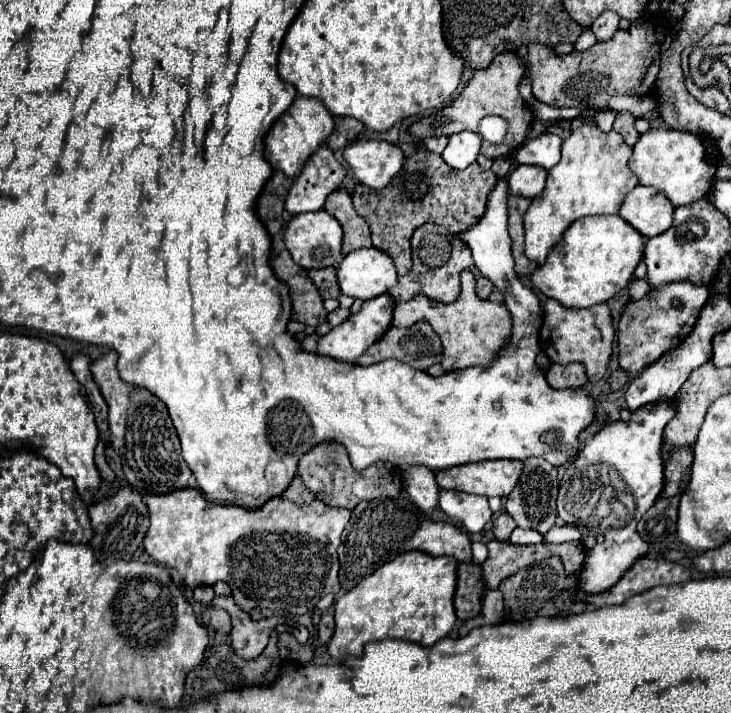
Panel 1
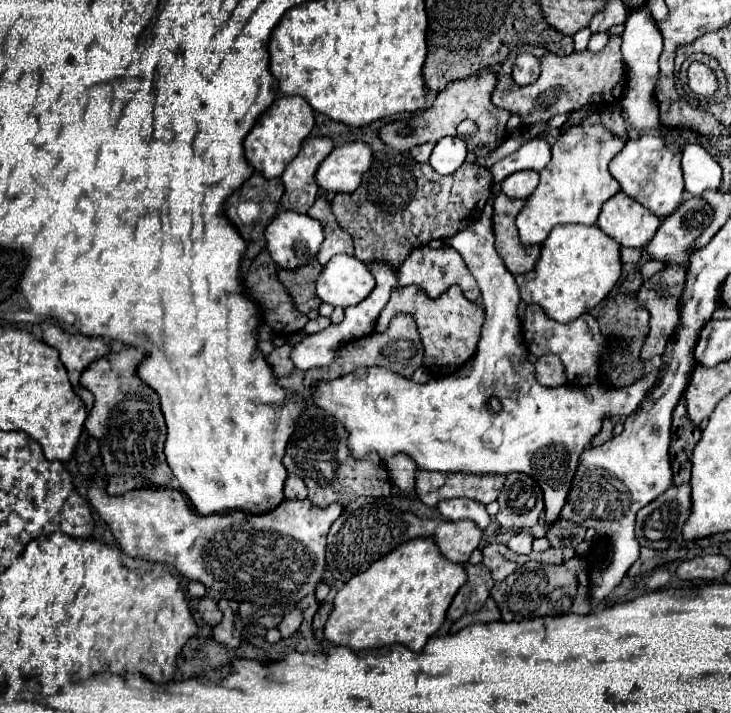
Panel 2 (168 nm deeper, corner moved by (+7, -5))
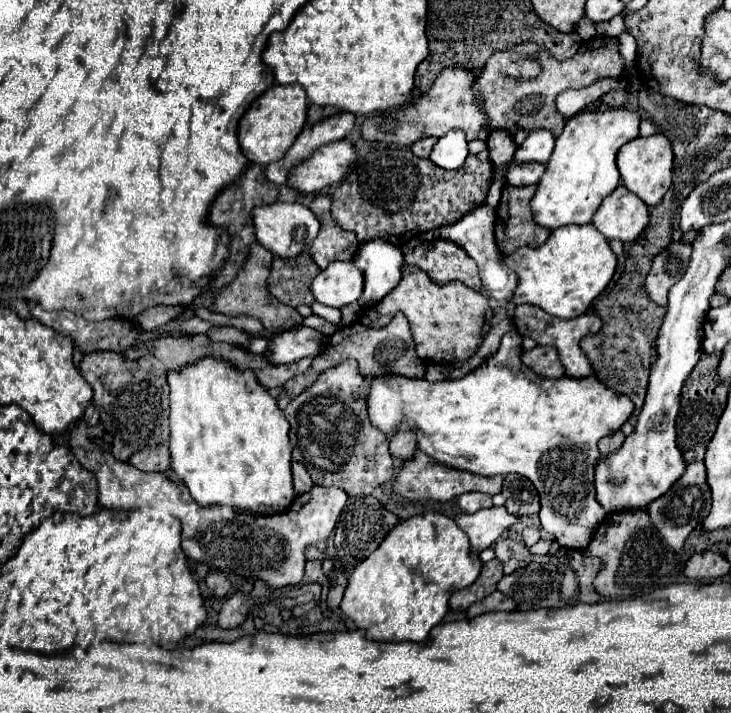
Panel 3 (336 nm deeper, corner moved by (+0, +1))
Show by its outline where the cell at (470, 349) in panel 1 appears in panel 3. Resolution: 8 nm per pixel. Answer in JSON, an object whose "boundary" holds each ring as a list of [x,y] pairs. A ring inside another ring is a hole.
{"boundary":[[[403,264],[401,282],[385,298],[367,308],[363,318],[367,326],[383,328],[391,322],[397,310],[409,320],[417,356],[425,362],[433,360],[439,364],[453,364],[455,360],[471,358],[483,338],[485,324],[491,320],[491,308],[485,294],[471,290],[461,282],[435,284],[421,268],[409,264]]]}

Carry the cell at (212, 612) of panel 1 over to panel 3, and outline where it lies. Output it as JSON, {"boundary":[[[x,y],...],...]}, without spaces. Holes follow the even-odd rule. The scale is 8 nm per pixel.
{"boundary":[[[209,572],[207,578],[205,578],[205,582],[207,582],[207,586],[213,590],[213,594],[215,594],[217,598],[227,596],[227,592],[229,592],[229,588],[231,588],[231,582],[229,582],[225,576],[221,576],[219,572]]]}

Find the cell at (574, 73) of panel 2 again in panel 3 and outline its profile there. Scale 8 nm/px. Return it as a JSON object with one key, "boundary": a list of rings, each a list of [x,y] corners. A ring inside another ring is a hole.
{"boundary":[[[595,36],[587,42],[581,44],[577,54],[565,62],[555,60],[549,56],[547,50],[539,48],[537,44],[519,44],[507,52],[497,52],[493,54],[487,64],[483,66],[481,74],[477,76],[473,90],[475,90],[475,100],[479,108],[489,116],[489,126],[491,130],[507,130],[511,138],[521,144],[531,130],[535,128],[547,128],[555,136],[561,134],[563,130],[563,116],[555,108],[555,98],[567,88],[585,88],[593,82],[597,82],[601,76],[611,76],[617,78],[623,72],[623,60],[619,56],[619,46],[615,38],[603,38]],[[501,54],[509,54],[513,62],[519,62],[523,56],[531,56],[541,64],[539,76],[531,80],[513,80],[507,76],[507,68],[501,68]]]}

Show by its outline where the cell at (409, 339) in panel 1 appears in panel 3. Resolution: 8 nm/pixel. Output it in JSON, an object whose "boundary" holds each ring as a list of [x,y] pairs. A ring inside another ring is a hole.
{"boundary":[[[399,312],[385,328],[367,328],[363,324],[351,324],[345,328],[339,328],[331,338],[327,348],[315,356],[313,364],[309,366],[307,372],[297,374],[295,378],[287,380],[283,390],[289,398],[295,398],[303,388],[307,388],[311,382],[315,382],[315,378],[327,370],[329,366],[335,366],[337,362],[341,364],[347,358],[355,358],[359,362],[359,372],[367,378],[377,378],[377,376],[389,376],[389,374],[397,374],[397,376],[407,376],[407,378],[423,378],[425,376],[425,364],[423,360],[415,354],[415,342],[411,340],[411,330],[407,324],[407,318]]]}

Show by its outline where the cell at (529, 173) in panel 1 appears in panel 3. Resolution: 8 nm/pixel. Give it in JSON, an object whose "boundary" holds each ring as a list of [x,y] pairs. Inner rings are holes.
{"boundary":[[[511,162],[507,170],[507,182],[511,186],[529,186],[537,184],[545,166],[539,162]]]}

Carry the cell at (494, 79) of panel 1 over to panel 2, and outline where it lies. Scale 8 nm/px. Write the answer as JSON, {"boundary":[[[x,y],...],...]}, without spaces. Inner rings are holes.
{"boundary":[[[484,68],[480,70],[478,74],[466,78],[466,80],[456,80],[456,82],[450,82],[436,98],[436,102],[426,108],[424,112],[420,114],[414,114],[414,116],[406,116],[406,118],[400,118],[400,120],[394,120],[386,126],[382,126],[380,130],[380,138],[386,146],[394,148],[394,150],[410,150],[414,146],[420,146],[420,144],[426,144],[426,142],[438,142],[440,138],[444,136],[450,136],[450,134],[456,134],[456,126],[470,118],[478,124],[478,132],[476,136],[470,138],[468,142],[468,150],[474,152],[476,156],[486,156],[488,152],[496,150],[506,138],[508,138],[508,132],[506,132],[506,122],[510,120],[510,112],[508,110],[502,110],[502,108],[496,108],[490,100],[492,96],[492,90],[496,88],[496,82],[498,82],[498,74],[490,68]]]}

